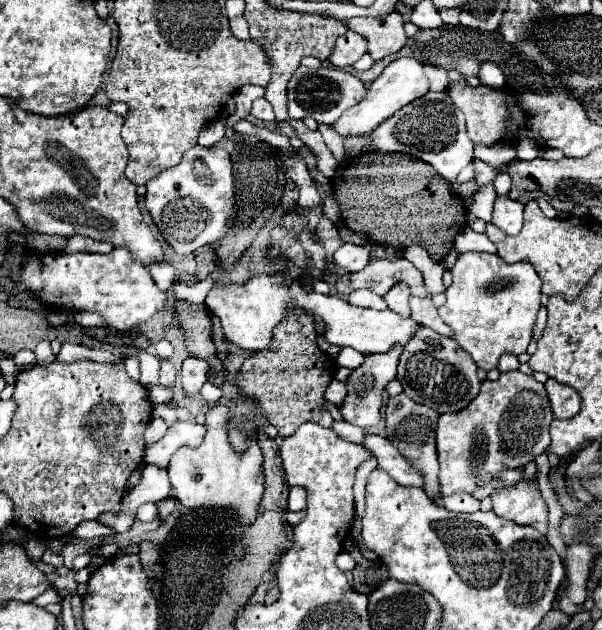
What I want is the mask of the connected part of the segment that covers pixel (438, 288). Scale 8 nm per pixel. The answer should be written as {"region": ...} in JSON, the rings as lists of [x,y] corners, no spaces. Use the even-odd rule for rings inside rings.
{"region":[[[421,247],[405,249],[405,251],[401,253],[401,257],[405,257],[407,261],[411,261],[411,263],[423,273],[427,291],[429,291],[431,295],[445,291],[445,287],[443,287],[443,283],[441,283],[441,277],[443,277],[443,273],[445,273],[445,263],[433,261]]]}

